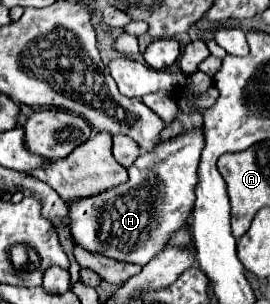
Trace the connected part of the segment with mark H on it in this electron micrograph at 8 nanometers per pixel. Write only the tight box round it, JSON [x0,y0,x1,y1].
[69,129,205,265]

